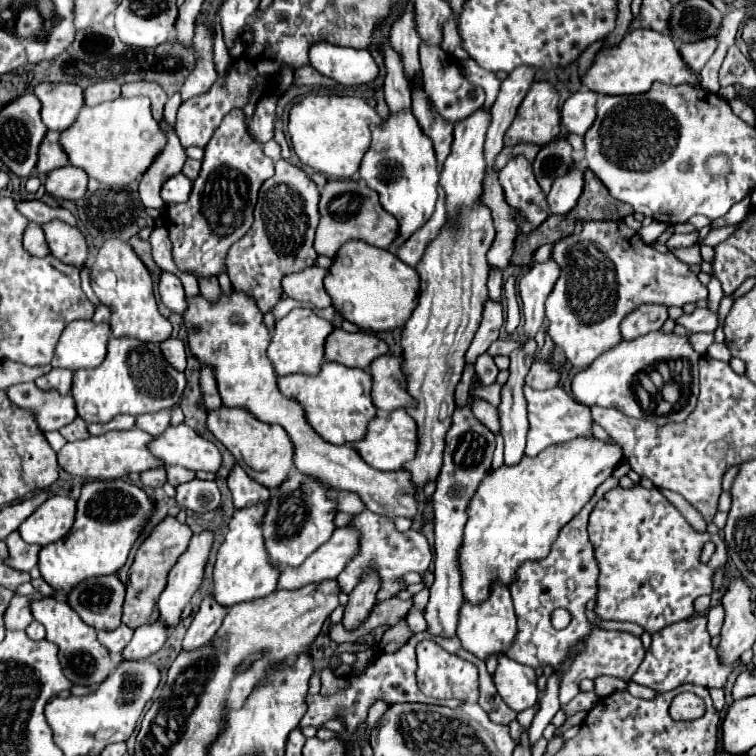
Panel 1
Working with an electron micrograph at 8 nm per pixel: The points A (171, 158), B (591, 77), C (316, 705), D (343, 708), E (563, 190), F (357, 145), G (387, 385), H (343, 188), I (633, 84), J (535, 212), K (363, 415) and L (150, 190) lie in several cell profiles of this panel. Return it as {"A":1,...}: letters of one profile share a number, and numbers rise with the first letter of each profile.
{"A":1,"B":2,"C":3,"D":3,"E":4,"F":5,"G":6,"H":7,"I":2,"J":8,"K":9,"L":1}

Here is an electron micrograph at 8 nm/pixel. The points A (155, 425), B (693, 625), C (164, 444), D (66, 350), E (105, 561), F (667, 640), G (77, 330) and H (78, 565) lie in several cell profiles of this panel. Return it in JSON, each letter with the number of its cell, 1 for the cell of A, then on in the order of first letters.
{"A":1,"B":2,"C":3,"D":4,"E":5,"F":2,"G":4,"H":5}

